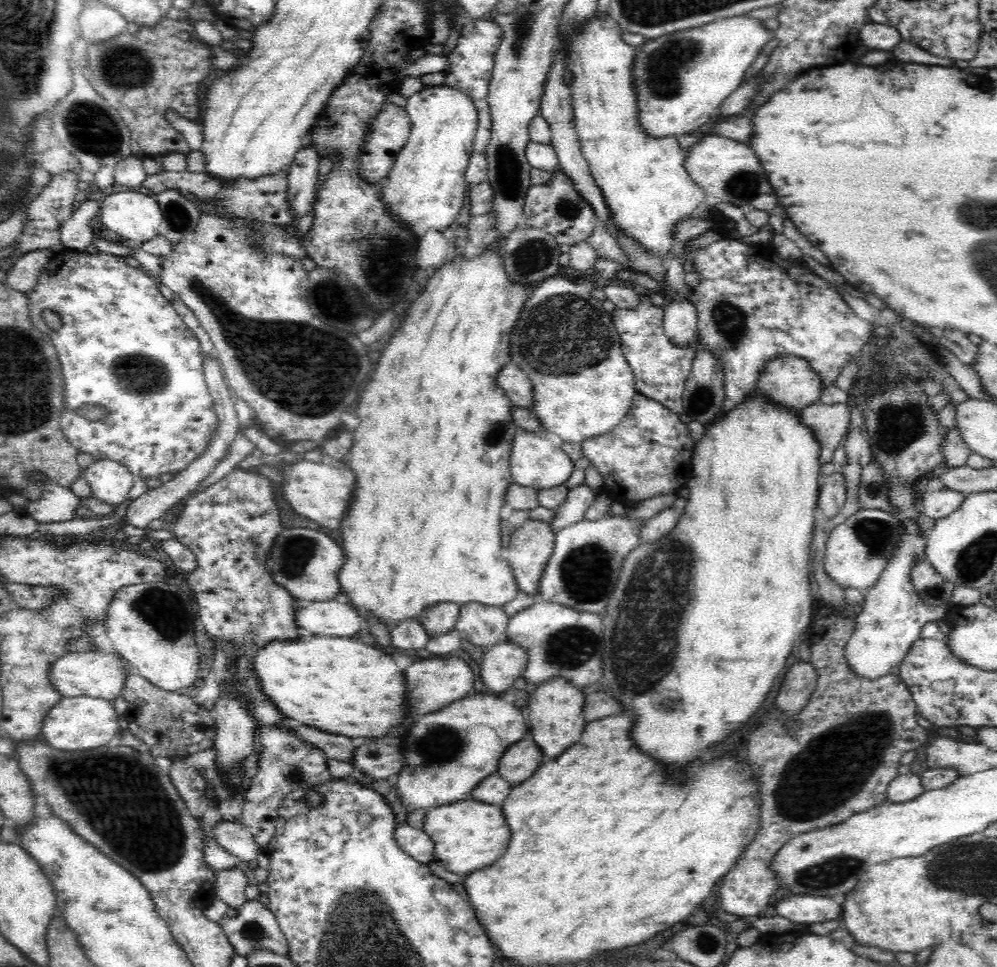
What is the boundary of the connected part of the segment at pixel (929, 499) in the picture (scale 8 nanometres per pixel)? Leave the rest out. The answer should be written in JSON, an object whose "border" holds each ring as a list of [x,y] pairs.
{"border":[[[943,488],[931,492],[926,491],[920,498],[920,511],[935,519],[942,519],[954,512],[964,500],[966,494]]]}

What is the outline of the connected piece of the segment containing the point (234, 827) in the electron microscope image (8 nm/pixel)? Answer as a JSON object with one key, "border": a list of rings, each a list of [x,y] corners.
{"border":[[[238,820],[221,821],[211,830],[218,844],[240,860],[254,860],[263,851],[253,834]]]}

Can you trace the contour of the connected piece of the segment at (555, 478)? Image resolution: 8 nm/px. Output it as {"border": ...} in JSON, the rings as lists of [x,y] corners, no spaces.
{"border":[[[519,430],[511,444],[509,471],[513,483],[536,490],[566,485],[574,470],[574,463],[560,447],[563,440],[547,433]]]}

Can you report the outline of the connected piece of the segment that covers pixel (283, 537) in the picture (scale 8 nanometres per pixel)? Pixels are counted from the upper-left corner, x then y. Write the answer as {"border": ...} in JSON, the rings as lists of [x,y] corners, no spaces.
{"border":[[[284,528],[274,539],[265,567],[274,584],[285,588],[294,602],[334,599],[341,593],[337,572],[344,564],[345,554],[332,538],[310,528]]]}

